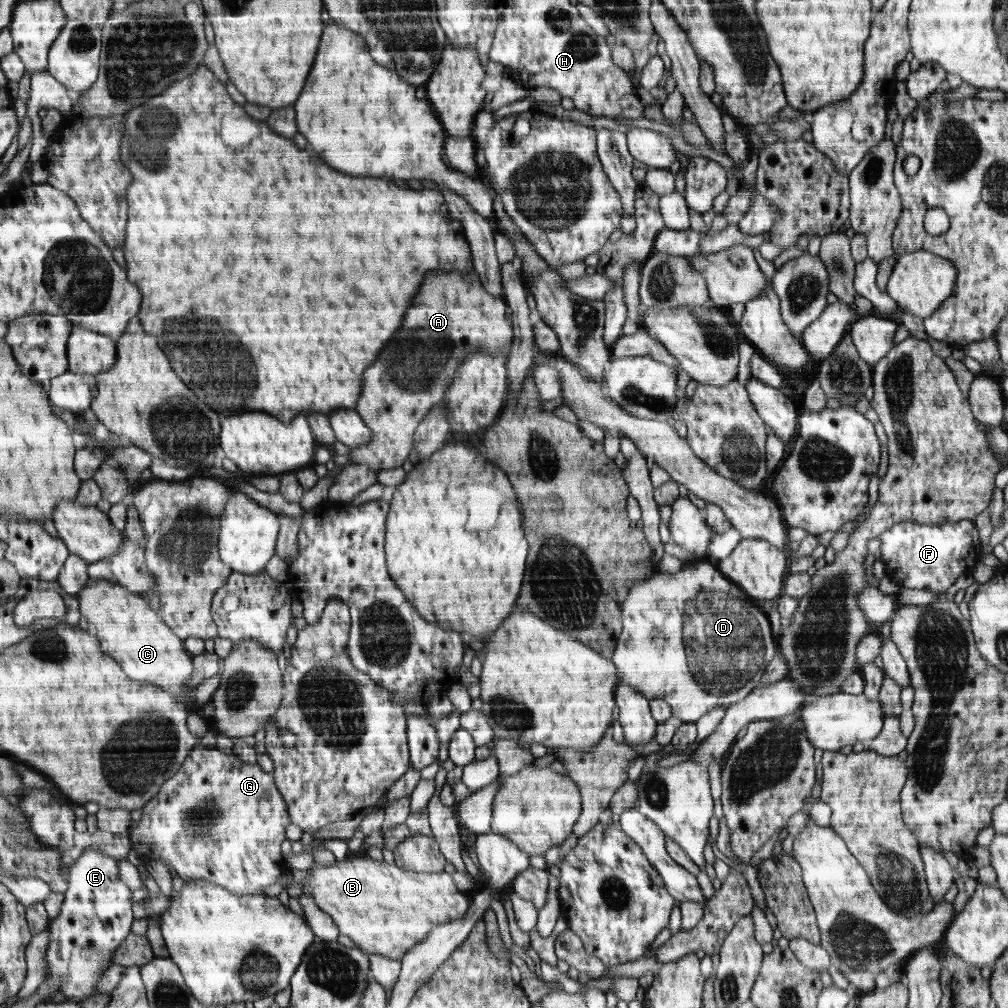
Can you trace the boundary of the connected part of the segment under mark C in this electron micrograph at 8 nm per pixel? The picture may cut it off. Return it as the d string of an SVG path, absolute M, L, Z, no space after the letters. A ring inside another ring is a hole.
M100 580L89 582L89 584L76 596L80 600L80 609L84 618L90 624L92 633L94 633L102 643L102 650L108 656L116 656L116 661L124 666L124 672L132 676L132 680L141 684L156 684L164 691L169 692L176 701L184 698L192 687L188 687L188 680L194 665L192 665L192 656L186 654L183 640L174 632L174 630L162 620L158 613L151 608L147 600L138 594L129 592L126 588L110 582Z

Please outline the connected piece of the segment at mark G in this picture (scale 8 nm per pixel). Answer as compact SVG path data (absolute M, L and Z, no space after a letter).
M204 747L192 750L172 780L163 784L156 800L143 807L142 817L128 832L131 849L145 862L162 860L184 881L208 880L240 895L262 895L266 894L266 886L278 882L278 876L286 868L280 844L286 838L286 827L292 823L287 802L272 773L264 771L257 763L239 761L234 753Z

